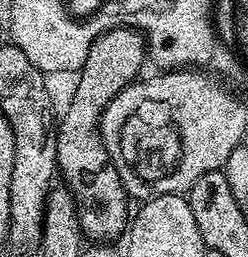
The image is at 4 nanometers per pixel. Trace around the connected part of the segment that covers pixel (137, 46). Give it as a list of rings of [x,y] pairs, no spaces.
[[[124,25],[112,27],[97,36],[89,49],[89,57],[85,57],[85,65],[81,68],[83,80],[80,81],[67,112],[64,115],[62,112],[57,123],[57,171],[80,206],[80,232],[91,241],[115,241],[111,239],[117,238],[119,234],[122,236],[129,227],[129,194],[103,144],[103,134],[99,132],[99,117],[117,91],[125,90],[132,81],[140,78],[139,70],[143,67],[143,59],[145,63],[145,39],[138,30]]]

